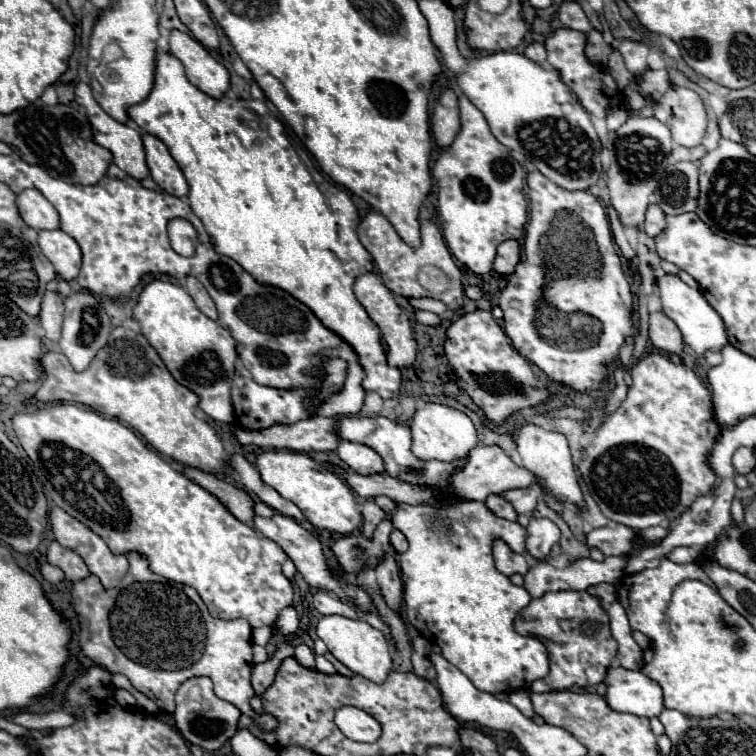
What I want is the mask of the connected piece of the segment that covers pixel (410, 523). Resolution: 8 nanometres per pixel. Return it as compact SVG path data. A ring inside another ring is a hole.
M454 500L446 510L438 510L434 506L398 504L396 512L392 514L392 524L408 538L410 544L410 548L400 556L406 618L424 638L440 646L442 656L450 664L466 674L478 690L490 694L526 690L536 678L544 678L548 674L546 646L538 638L526 638L514 630L516 614L532 600L532 596L528 598L528 592L524 588L514 586L504 574L500 574L494 566L492 556L492 544L496 538L502 538L514 552L524 554L526 530L518 522L508 522L492 516L492 512L484 508L484 502Z

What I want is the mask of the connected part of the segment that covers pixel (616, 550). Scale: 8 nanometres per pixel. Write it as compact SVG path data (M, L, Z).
M628 526L596 528L586 534L586 546L598 548L604 556L626 554L634 546L634 530Z

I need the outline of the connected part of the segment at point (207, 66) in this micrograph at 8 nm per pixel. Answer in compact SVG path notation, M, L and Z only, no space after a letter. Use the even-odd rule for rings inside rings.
M170 30L170 54L184 64L188 80L192 80L196 88L204 88L210 96L224 96L230 88L228 70L218 64L190 34Z

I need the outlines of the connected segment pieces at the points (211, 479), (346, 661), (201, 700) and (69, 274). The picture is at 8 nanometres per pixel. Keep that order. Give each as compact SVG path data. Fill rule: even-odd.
M182 468L182 474L188 476L192 482L196 482L198 486L202 486L204 490L208 490L212 496L216 496L234 518L238 518L240 522L248 522L248 524L252 522L252 516L254 516L252 498L244 490L212 474L204 474L196 468Z
M322 616L316 626L318 638L324 640L330 654L338 658L346 668L350 668L354 674L360 674L376 684L384 682L388 672L392 670L392 658L390 658L390 644L384 638L384 634L376 628L372 628L364 620L350 620L344 616Z
M190 678L176 692L176 712L174 722L178 732L190 744L198 744L204 750L218 750L228 738L236 734L236 722L240 718L240 710L224 700L220 700L212 690L210 678Z
M42 230L38 232L38 246L42 254L54 264L56 272L64 280L74 280L80 272L80 248L62 230Z

